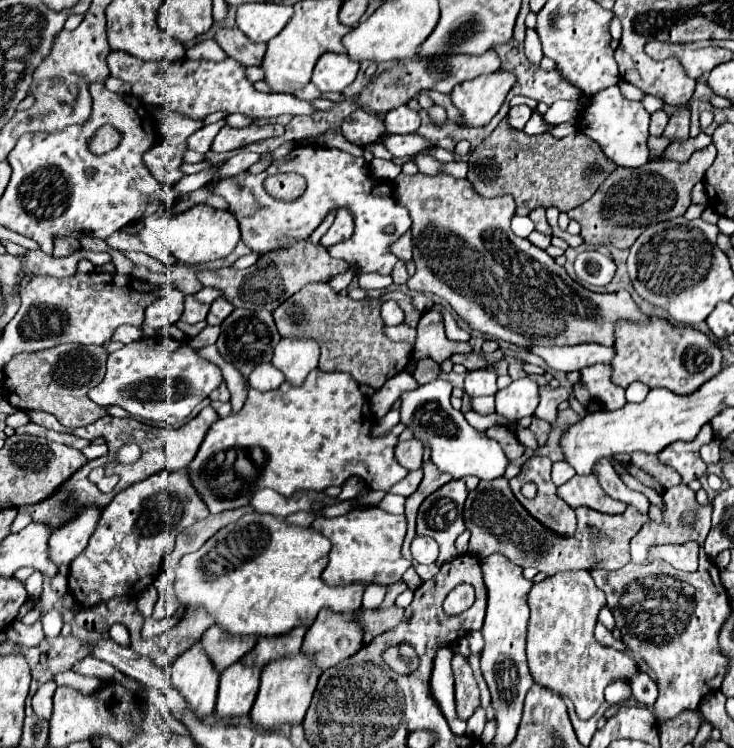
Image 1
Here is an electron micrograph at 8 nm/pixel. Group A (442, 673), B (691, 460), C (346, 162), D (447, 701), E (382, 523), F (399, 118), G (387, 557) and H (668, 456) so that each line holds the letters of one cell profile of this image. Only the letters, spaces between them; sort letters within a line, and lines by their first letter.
A D
B H
C
E G
F

